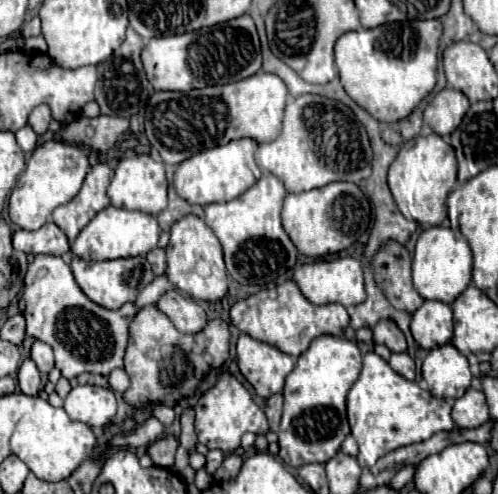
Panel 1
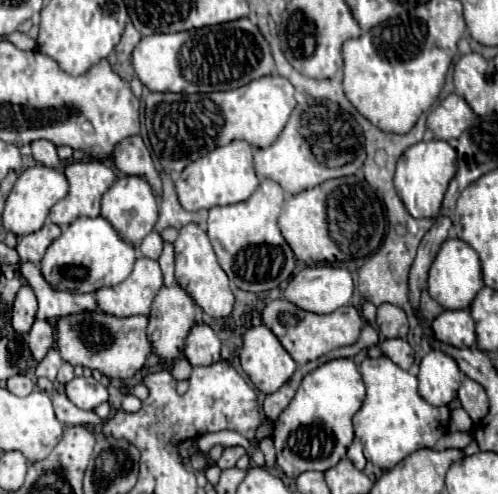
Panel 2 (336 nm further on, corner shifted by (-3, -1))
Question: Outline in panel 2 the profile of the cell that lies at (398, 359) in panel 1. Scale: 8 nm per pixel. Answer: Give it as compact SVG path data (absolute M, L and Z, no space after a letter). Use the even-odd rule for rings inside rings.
M392 338L392 340L384 340L380 344L380 350L384 356L388 356L394 364L398 364L402 370L408 370L414 362L412 358L412 348L404 338Z

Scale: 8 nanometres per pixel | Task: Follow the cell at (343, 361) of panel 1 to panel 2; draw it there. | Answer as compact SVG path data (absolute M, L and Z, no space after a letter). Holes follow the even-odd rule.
M350 358L330 360L306 374L296 396L274 422L272 440L278 454L278 468L288 478L298 478L308 470L324 472L336 466L352 444L352 418L360 410L364 396L362 376Z

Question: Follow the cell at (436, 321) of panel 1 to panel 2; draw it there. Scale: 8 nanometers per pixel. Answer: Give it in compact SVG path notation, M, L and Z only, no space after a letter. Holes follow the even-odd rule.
M444 310L432 322L432 332L440 342L456 348L470 348L476 344L476 330L468 310Z

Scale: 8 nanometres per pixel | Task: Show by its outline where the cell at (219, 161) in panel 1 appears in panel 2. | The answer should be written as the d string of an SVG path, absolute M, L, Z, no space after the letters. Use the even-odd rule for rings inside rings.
M236 140L228 146L216 148L210 154L198 158L196 162L190 162L180 178L176 180L176 194L184 210L210 210L214 206L228 206L236 202L244 202L252 196L252 192L258 186L258 178L254 174L252 164L252 146L248 142Z

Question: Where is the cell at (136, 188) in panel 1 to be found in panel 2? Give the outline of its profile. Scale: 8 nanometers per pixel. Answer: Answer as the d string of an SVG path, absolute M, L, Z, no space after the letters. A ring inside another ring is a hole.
M124 176L116 180L110 190L102 196L102 210L100 216L112 226L116 226L116 232L126 242L132 242L132 246L140 246L140 242L152 232L156 220L158 220L158 200L150 188L150 184L144 178L138 176Z

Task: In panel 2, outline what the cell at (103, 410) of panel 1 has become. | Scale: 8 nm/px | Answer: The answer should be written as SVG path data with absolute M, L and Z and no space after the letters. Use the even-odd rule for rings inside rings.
M74 376L66 384L66 396L82 410L92 410L94 406L108 400L106 388L100 382L96 382L92 376L90 378Z

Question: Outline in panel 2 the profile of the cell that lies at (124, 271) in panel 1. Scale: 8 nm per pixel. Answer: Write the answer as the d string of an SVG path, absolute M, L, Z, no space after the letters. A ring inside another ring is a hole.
M138 256L132 274L112 288L100 288L96 292L98 308L106 314L128 318L136 314L150 314L152 300L162 286L162 272L156 260Z

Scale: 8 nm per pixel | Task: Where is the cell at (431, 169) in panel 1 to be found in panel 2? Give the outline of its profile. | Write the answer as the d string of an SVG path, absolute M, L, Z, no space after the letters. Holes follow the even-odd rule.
M444 140L418 142L400 156L394 174L394 186L406 210L414 218L434 218L440 212L444 194L454 174L456 174L456 150L448 142Z

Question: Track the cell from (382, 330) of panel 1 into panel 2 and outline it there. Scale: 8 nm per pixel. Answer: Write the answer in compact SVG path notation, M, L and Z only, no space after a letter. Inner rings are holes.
M380 304L376 314L376 324L384 338L406 338L408 320L404 310L394 304Z

